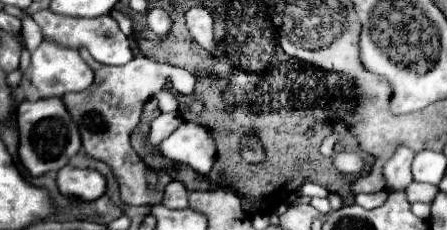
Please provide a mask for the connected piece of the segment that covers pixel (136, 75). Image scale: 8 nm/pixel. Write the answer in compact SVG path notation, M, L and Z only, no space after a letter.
M81 49L79 53L85 59L85 63L93 69L95 79L85 91L67 93L67 95L63 95L63 99L65 99L65 107L67 107L69 115L73 117L73 121L79 127L85 153L111 167L113 175L117 177L123 203L127 203L127 205L161 203L163 187L171 181L171 177L165 171L161 171L161 189L155 193L147 189L147 181L145 181L147 165L139 159L139 155L131 147L131 133L139 125L139 115L143 109L143 103L159 89L159 85L163 89L165 81L169 80L176 93L189 95L194 91L195 76L182 68L149 61L143 55L131 59L125 65L111 67L111 65L101 65L101 63L93 61L93 57L89 55L87 49Z

